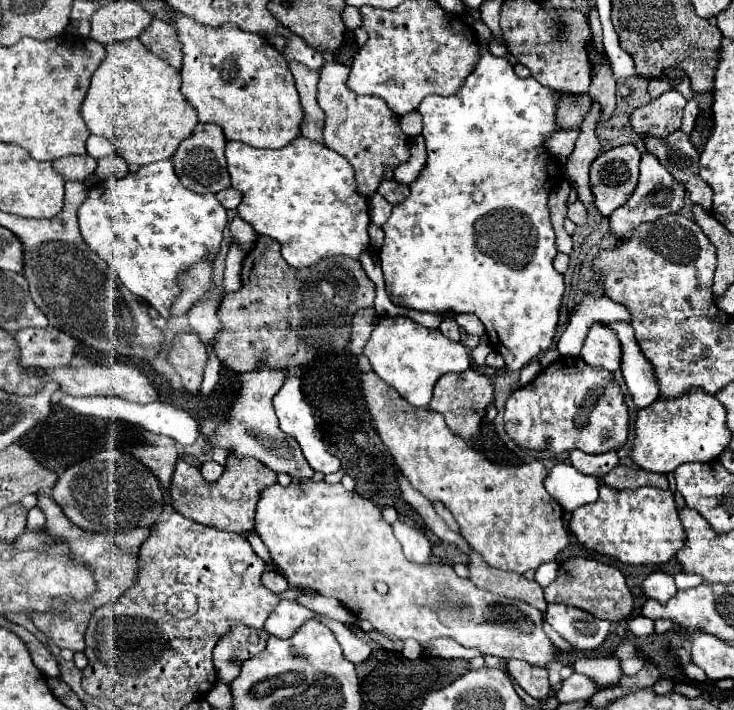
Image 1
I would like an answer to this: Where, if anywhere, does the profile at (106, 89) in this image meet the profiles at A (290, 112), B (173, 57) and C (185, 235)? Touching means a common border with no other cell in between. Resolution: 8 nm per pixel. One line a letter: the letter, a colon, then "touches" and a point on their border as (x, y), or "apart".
A: touches (186, 98)
B: touches (157, 55)
C: touches (155, 161)

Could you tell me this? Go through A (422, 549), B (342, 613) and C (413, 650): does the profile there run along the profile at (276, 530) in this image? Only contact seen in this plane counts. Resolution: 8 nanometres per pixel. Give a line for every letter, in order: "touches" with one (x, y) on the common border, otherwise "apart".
A: touches (403, 551)
B: touches (341, 602)
C: touches (415, 639)

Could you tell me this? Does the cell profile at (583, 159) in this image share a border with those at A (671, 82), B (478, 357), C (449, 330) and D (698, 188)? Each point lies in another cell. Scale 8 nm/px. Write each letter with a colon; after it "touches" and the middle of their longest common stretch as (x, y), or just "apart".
A: apart
B: apart
C: apart
D: apart

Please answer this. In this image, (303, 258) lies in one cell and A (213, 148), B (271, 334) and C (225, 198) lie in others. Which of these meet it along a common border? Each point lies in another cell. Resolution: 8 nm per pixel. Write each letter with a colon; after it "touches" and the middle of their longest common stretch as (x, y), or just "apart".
A: touches (226, 164)
B: touches (307, 267)
C: touches (240, 193)

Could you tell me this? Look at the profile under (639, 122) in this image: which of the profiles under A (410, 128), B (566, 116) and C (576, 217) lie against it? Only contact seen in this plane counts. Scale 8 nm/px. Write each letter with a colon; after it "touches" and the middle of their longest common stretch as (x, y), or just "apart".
A: apart
B: apart
C: apart

